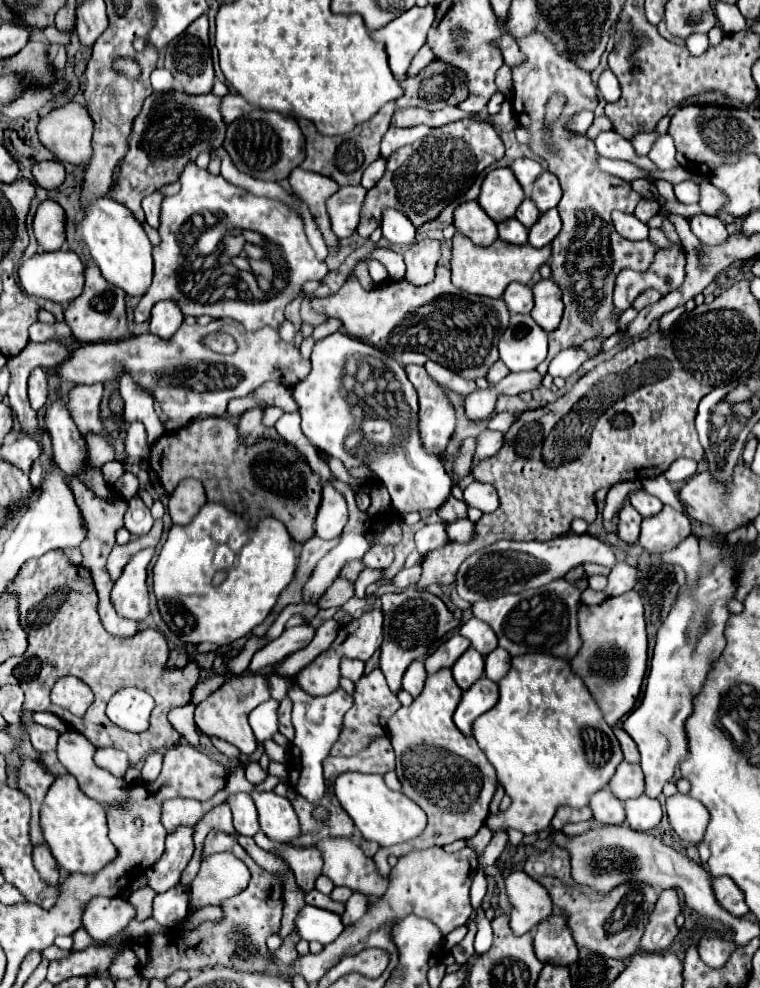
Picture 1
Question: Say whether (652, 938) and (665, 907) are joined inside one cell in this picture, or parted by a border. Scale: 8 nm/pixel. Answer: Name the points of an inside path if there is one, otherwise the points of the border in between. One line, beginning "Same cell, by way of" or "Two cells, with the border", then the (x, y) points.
Same cell, by way of (658, 922)

